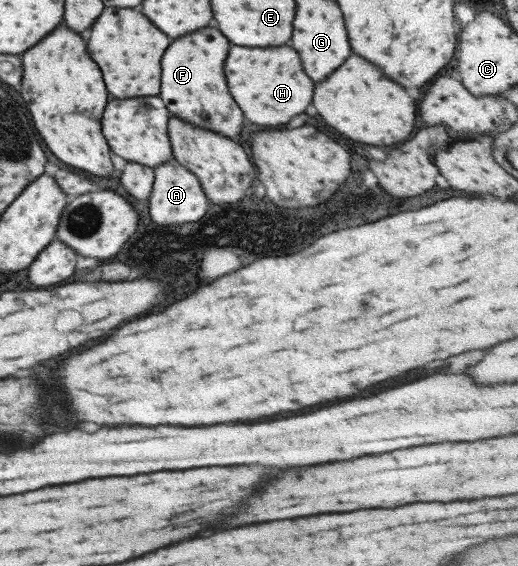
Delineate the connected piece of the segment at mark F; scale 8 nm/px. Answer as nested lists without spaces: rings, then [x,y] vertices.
[[[209,26],[187,35],[189,37],[173,41],[161,57],[159,99],[173,117],[234,140],[235,135],[241,131],[243,115],[233,103],[223,77],[223,61],[229,43],[217,29]]]

